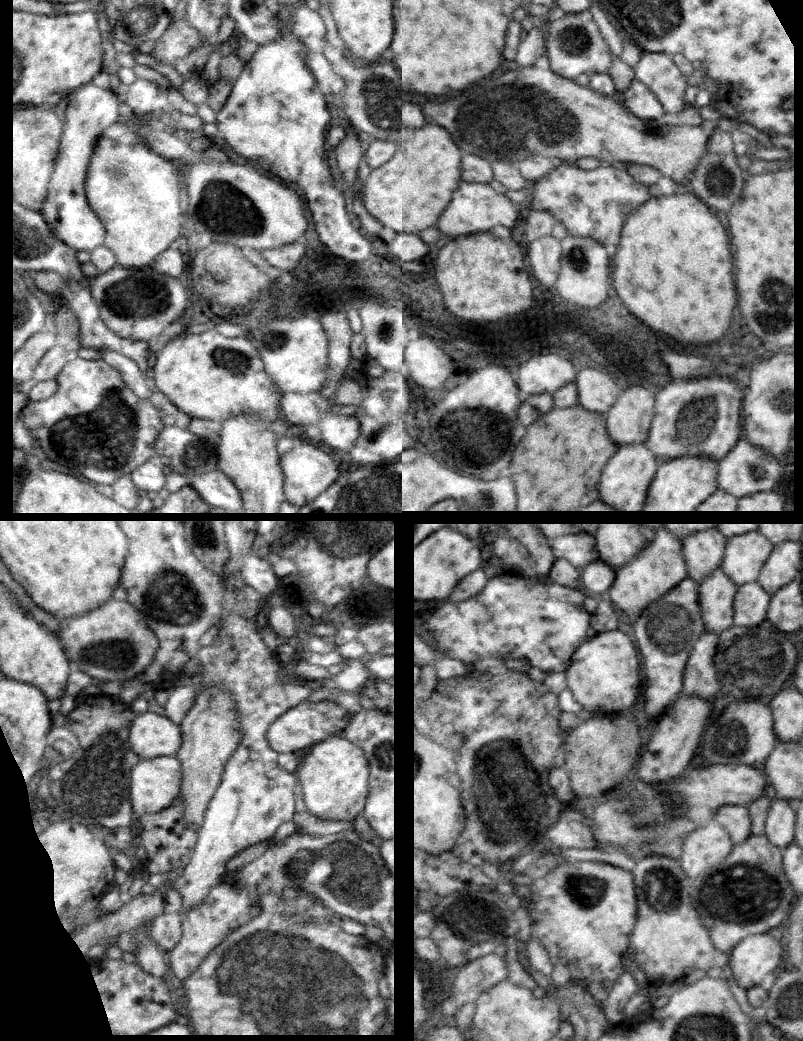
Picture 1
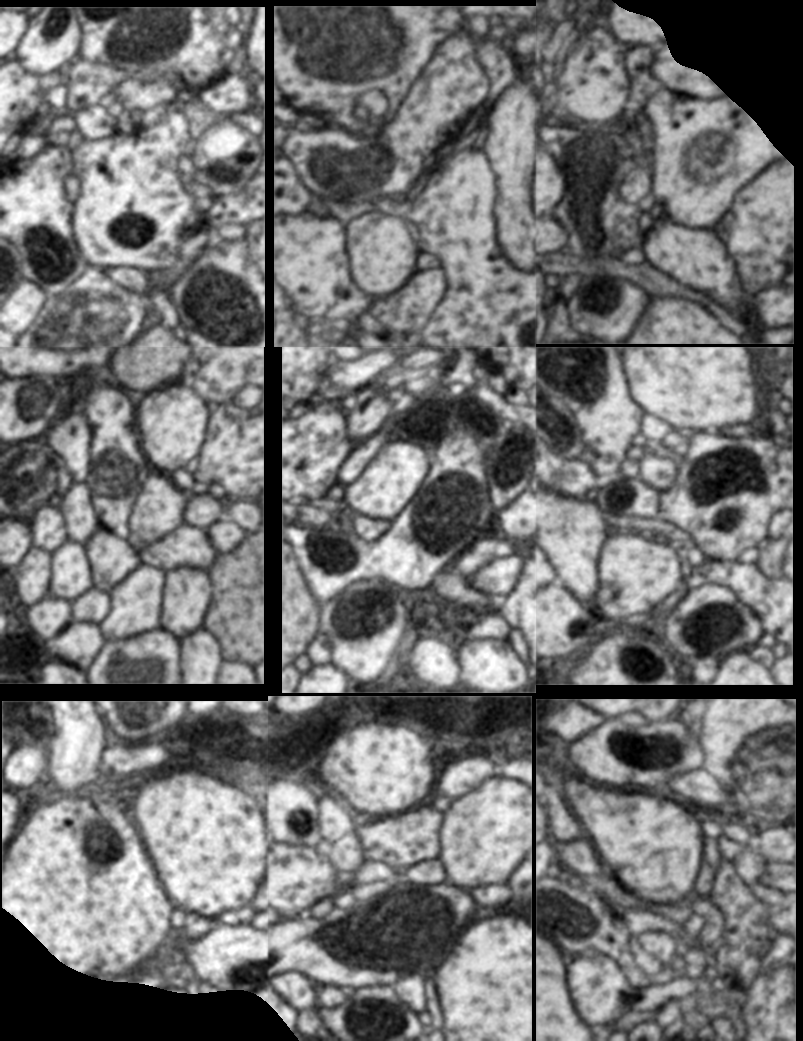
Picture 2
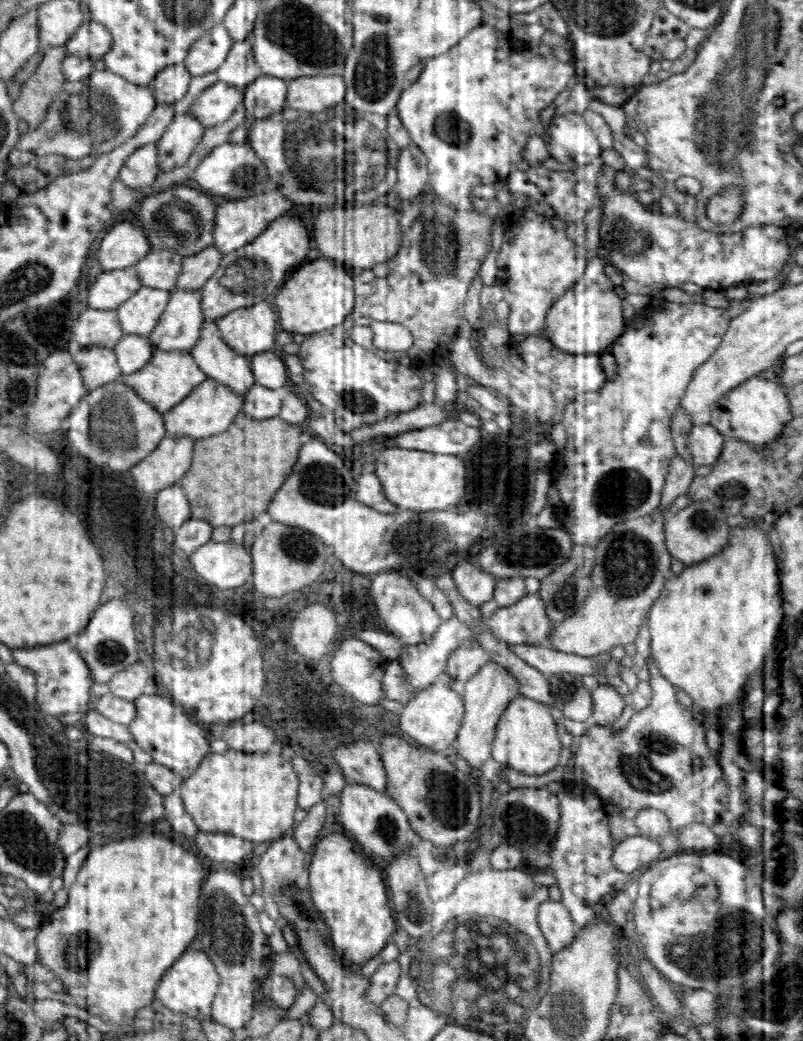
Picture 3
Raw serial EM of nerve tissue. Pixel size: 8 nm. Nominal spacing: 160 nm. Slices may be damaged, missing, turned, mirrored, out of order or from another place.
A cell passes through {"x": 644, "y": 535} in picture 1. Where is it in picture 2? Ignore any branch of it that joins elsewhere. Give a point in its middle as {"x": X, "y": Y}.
{"x": 188, "y": 544}

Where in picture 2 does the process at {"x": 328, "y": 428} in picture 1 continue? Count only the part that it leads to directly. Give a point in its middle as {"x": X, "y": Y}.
{"x": 498, "y": 579}

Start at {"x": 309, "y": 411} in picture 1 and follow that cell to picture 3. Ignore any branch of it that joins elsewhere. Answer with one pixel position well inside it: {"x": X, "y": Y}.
{"x": 464, "y": 664}

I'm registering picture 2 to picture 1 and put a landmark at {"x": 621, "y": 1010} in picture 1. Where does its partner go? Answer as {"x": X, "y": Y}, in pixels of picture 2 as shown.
{"x": 47, "y": 131}

